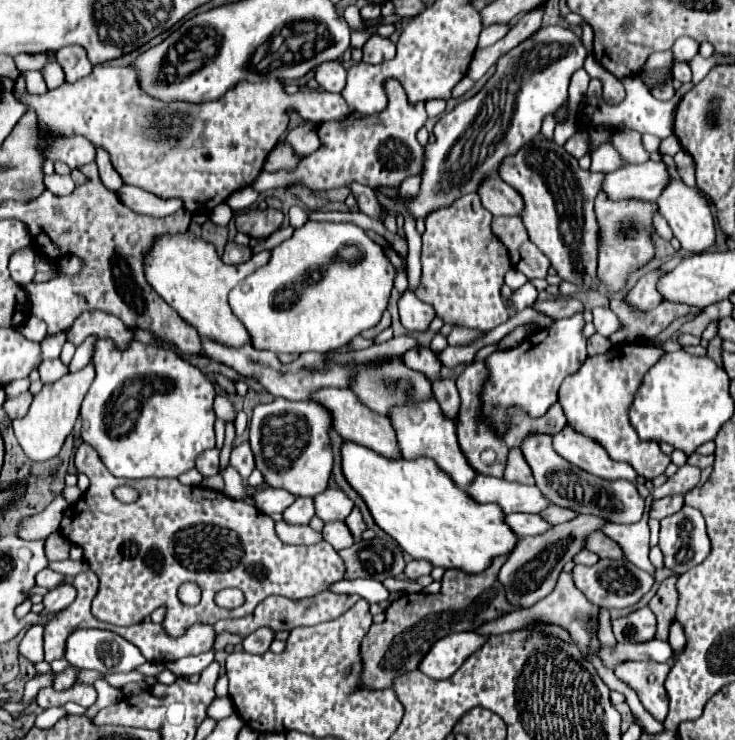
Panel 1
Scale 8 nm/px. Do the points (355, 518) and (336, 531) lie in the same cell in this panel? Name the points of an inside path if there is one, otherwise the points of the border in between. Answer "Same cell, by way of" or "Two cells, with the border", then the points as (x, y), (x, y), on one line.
Two cells, with the border (345, 521), (346, 526), (350, 529), (350, 532), (352, 532), (352, 536), (354, 536), (355, 541)

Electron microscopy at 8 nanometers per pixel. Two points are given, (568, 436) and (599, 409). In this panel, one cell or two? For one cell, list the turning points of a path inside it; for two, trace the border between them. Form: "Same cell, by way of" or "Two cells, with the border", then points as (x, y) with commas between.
Two cells, with the border (567, 423), (570, 423), (586, 436), (597, 440), (614, 460), (630, 463), (639, 475)

